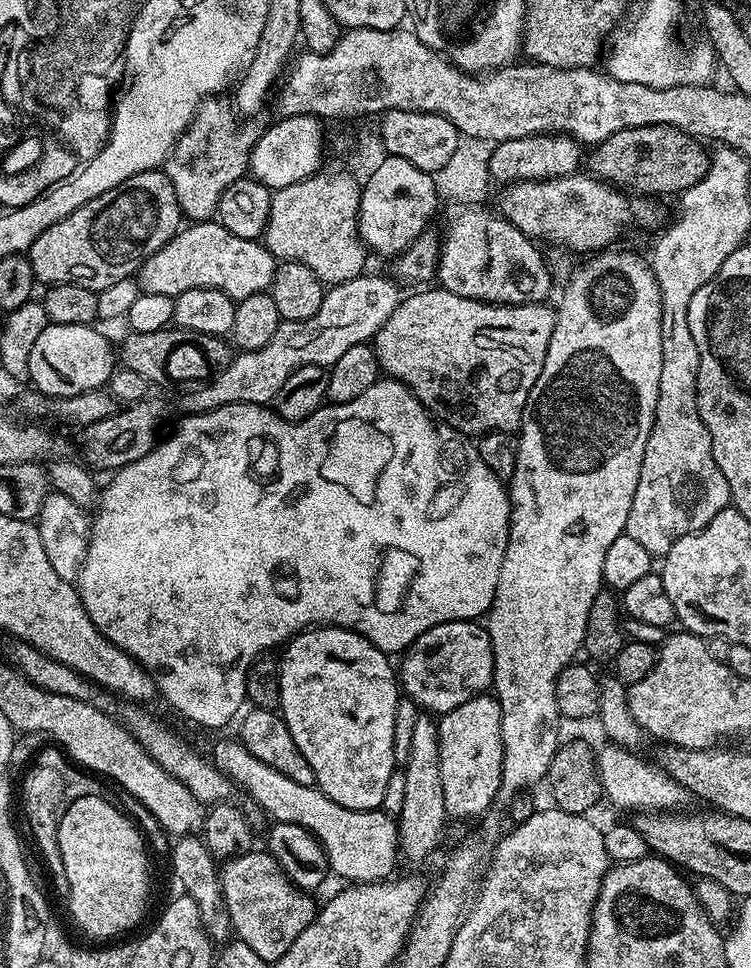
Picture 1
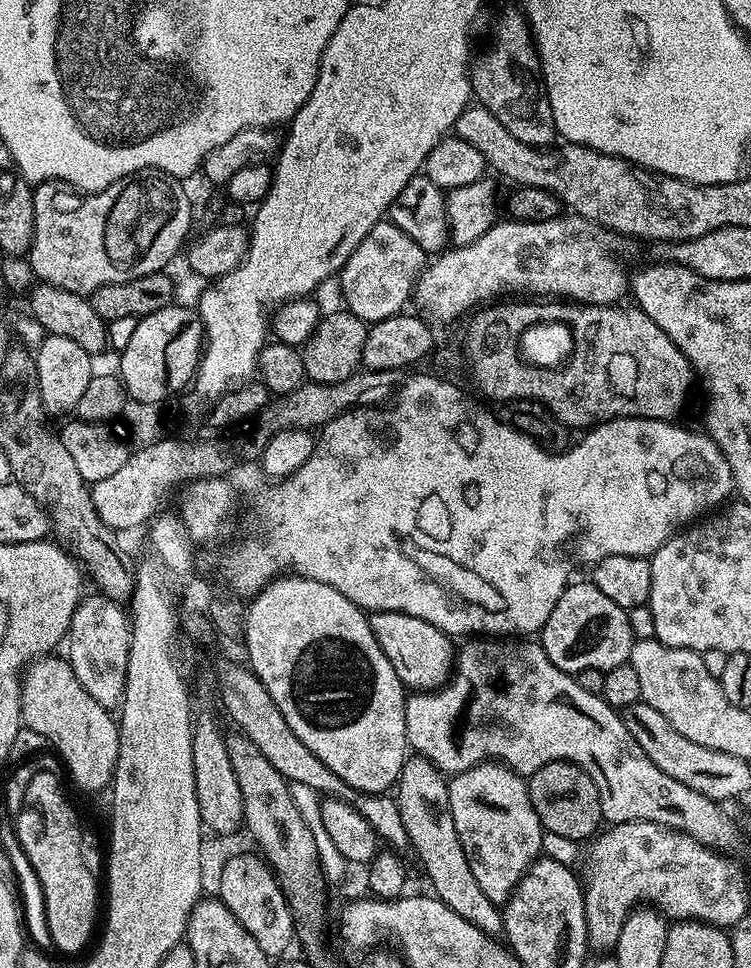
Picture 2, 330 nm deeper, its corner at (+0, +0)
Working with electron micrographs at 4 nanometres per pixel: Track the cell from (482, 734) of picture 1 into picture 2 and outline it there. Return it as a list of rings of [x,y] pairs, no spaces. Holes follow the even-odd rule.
[[[485,762],[483,764],[475,764],[470,770],[465,772],[457,772],[448,780],[448,801],[450,802],[450,810],[454,818],[454,830],[458,830],[458,842],[462,842],[462,850],[466,850],[466,862],[470,862],[470,870],[474,873],[474,879],[478,882],[478,886],[482,886],[482,890],[486,894],[486,898],[490,898],[493,904],[503,905],[512,896],[512,891],[520,884],[520,879],[527,872],[528,868],[541,855],[540,847],[544,844],[546,833],[540,824],[538,814],[534,810],[534,806],[530,802],[530,794],[528,793],[528,781],[521,776],[519,772],[513,772],[511,768],[499,762]]]

